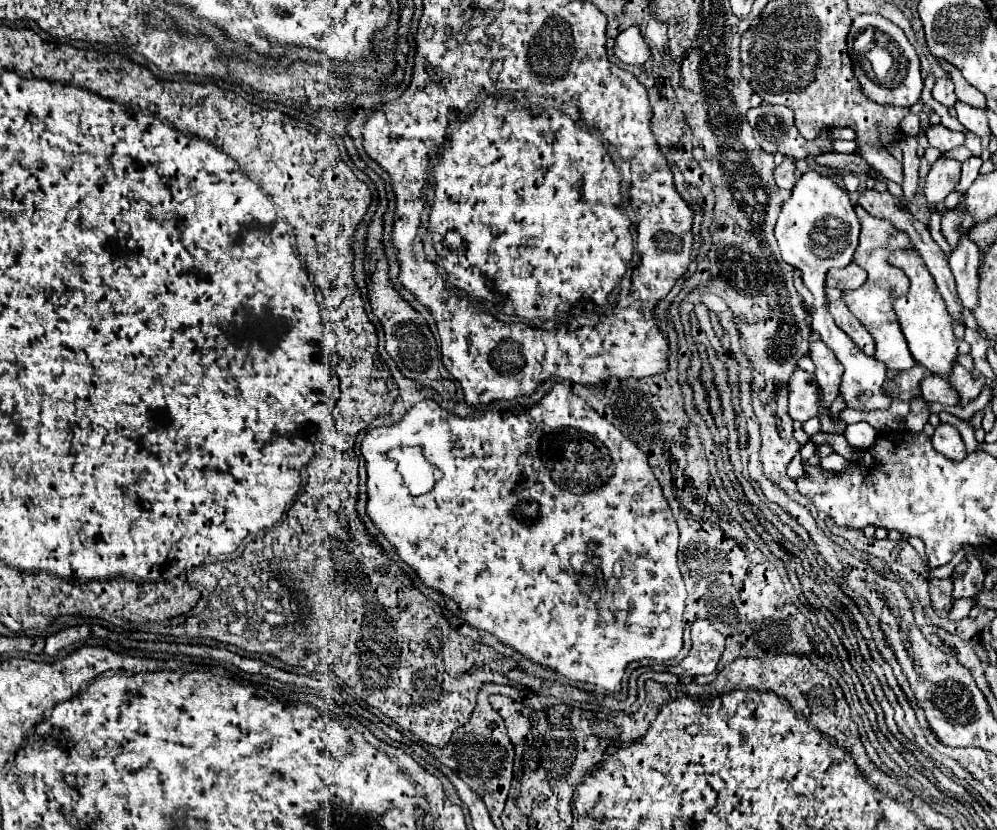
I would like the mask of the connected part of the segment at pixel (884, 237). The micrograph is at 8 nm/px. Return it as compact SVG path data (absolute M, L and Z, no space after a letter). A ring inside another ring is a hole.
M856 205L854 211L856 211L860 225L862 225L860 245L854 253L854 263L866 269L868 279L864 281L864 285L860 289L842 291L842 299L846 301L846 305L854 313L854 317L874 337L874 341L876 341L874 357L878 361L882 361L888 369L898 369L898 371L912 369L912 365L916 365L916 359L912 357L912 353L906 345L904 333L902 333L898 319L896 319L896 311L892 311L892 301L896 301L896 297L904 297L904 293L908 293L908 277L906 277L906 273L902 273L902 269L890 265L890 261L888 261L888 257L896 249L912 249L912 243L910 243L906 233L894 229L892 223L888 223L888 221L882 221L882 219L868 215L860 205Z

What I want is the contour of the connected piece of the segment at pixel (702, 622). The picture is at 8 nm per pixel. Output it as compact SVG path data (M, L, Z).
M698 619L692 623L692 649L682 667L690 675L710 675L716 671L716 665L724 653L724 635L716 631L708 619Z

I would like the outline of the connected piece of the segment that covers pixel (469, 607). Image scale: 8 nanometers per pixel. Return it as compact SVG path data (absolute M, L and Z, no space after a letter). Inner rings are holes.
M556 383L552 387L552 391L548 391L538 403L534 403L530 407L514 407L510 411L494 409L482 417L472 417L472 419L462 419L462 417L446 411L444 407L440 407L434 399L424 399L424 401L416 403L410 411L406 411L398 423L370 429L366 433L366 437L362 439L362 455L366 459L366 471L368 471L366 513L368 513L370 521L394 545L398 557L414 569L418 579L428 589L442 593L448 599L448 603L458 607L458 617L462 619L462 623L468 623L470 627L474 627L478 631L492 633L502 645L522 653L526 659L530 659L532 663L536 663L544 669L552 669L570 681L580 681L580 683L590 683L590 685L602 687L610 693L620 691L624 671L632 661L640 661L646 657L658 657L658 661L670 661L680 653L686 589L684 589L684 581L682 581L682 575L680 575L678 563L676 563L678 527L676 527L672 511L662 495L662 487L648 465L646 453L642 449L638 449L636 443L626 439L602 415L598 415L584 399L574 395L568 385ZM404 445L422 445L424 455L444 473L444 477L440 479L440 485L434 485L432 493L424 493L424 497L412 497L408 491L404 491L404 485L400 485L400 475L394 471L392 463L386 461L388 459L386 453L390 449L404 447ZM588 541L600 543L596 555L600 557L603 576L608 578L604 582L605 590L594 588L589 600L578 595L576 573L570 565L570 555L574 553L574 549L586 545Z

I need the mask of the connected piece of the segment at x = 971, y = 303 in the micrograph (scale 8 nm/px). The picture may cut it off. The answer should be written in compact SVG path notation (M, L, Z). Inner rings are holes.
M964 235L960 237L958 245L954 247L952 255L950 255L950 269L956 277L956 287L958 287L958 295L964 303L964 307L974 309L976 307L976 287L978 287L978 247L976 243Z

